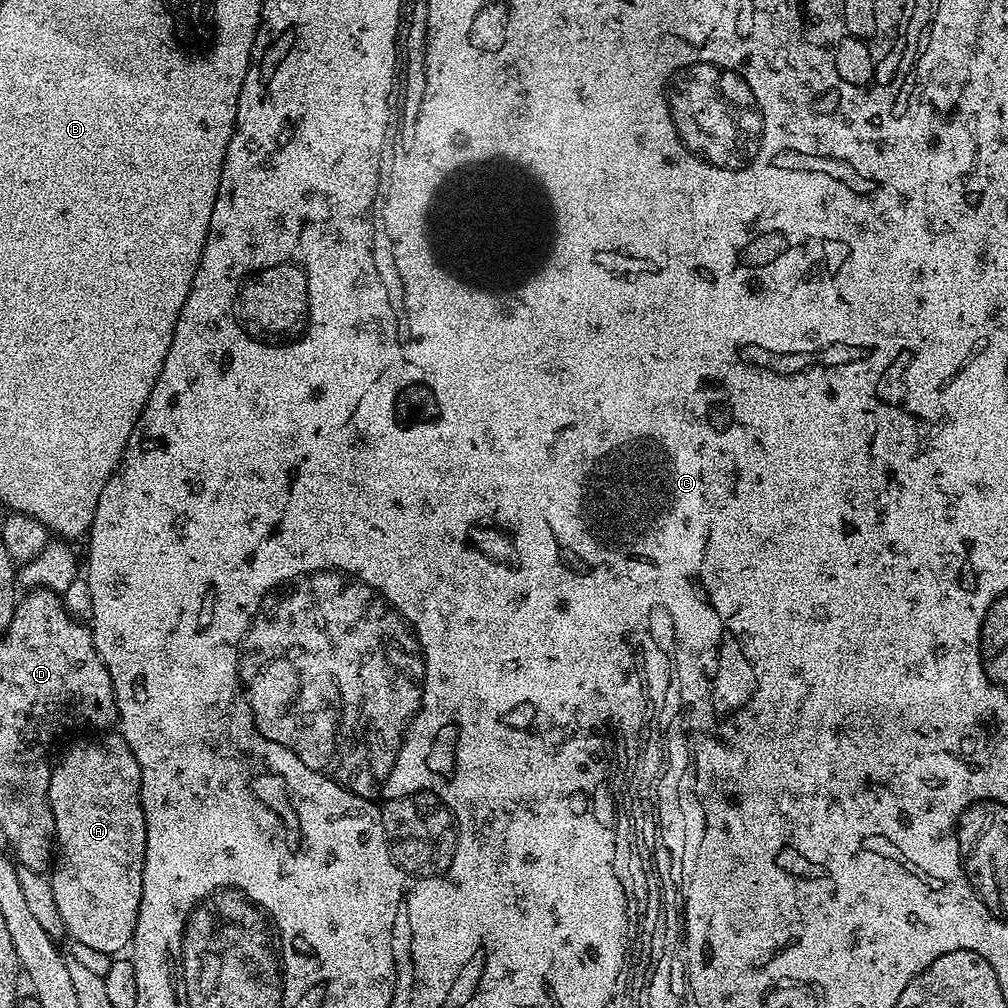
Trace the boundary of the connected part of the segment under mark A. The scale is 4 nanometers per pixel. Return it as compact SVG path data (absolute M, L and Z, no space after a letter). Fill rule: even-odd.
M104 734L99 738L84 738L81 744L76 744L64 756L64 761L52 769L52 777L48 783L48 801L52 817L56 823L54 837L54 863L50 868L50 879L54 890L54 902L58 902L58 910L62 914L64 931L72 940L82 942L82 946L90 946L94 950L102 950L109 954L120 954L129 947L132 935L138 922L138 910L142 902L142 874L144 873L144 855L146 854L146 818L140 801L140 767L125 742L119 734Z

